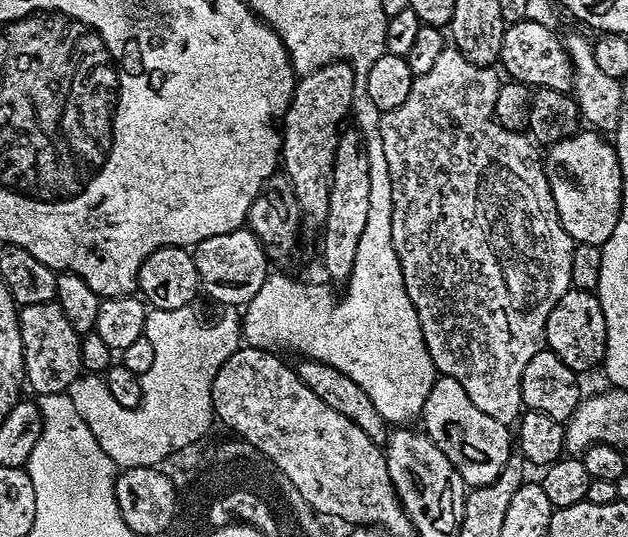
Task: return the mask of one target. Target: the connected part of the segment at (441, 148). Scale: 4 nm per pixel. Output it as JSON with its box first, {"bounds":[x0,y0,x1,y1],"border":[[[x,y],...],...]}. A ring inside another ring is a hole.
{"bounds":[381,46,575,425],"border":[[[446,46],[445,51],[439,53],[435,60],[435,66],[429,72],[414,78],[411,93],[407,93],[407,101],[403,101],[403,105],[399,105],[394,111],[382,114],[381,132],[383,154],[387,157],[387,169],[391,173],[391,237],[395,253],[399,257],[399,265],[403,269],[403,285],[407,289],[407,297],[411,297],[411,305],[415,305],[417,310],[419,325],[423,329],[423,341],[431,353],[431,361],[442,376],[450,375],[453,378],[450,380],[461,388],[462,395],[471,397],[471,401],[475,401],[475,406],[483,409],[487,417],[495,417],[495,421],[513,425],[523,414],[523,369],[527,369],[527,361],[531,361],[535,353],[543,350],[547,317],[551,317],[555,301],[559,301],[559,297],[563,297],[563,293],[571,289],[571,253],[575,244],[559,221],[538,144],[528,134],[499,125],[499,121],[493,116],[499,86],[499,78],[497,79],[495,72],[493,67],[480,67],[467,61],[467,57],[463,57],[463,53],[459,53],[456,47]]]}

